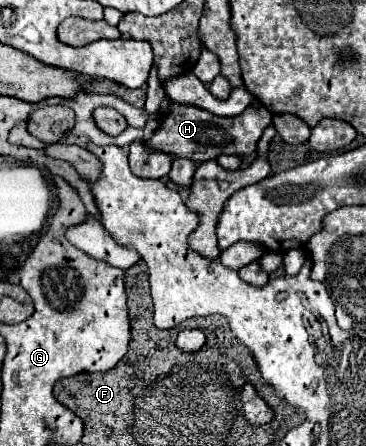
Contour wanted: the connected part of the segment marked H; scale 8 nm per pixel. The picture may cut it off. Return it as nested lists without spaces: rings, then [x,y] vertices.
[[[171,102],[169,112],[163,116],[161,126],[151,136],[151,140],[147,140],[147,146],[153,150],[167,152],[171,156],[189,158],[193,162],[215,160],[219,154],[247,156],[257,150],[257,142],[269,124],[271,124],[271,114],[263,106],[261,108],[249,106],[245,112],[233,118],[221,118],[197,106],[183,106]]]

